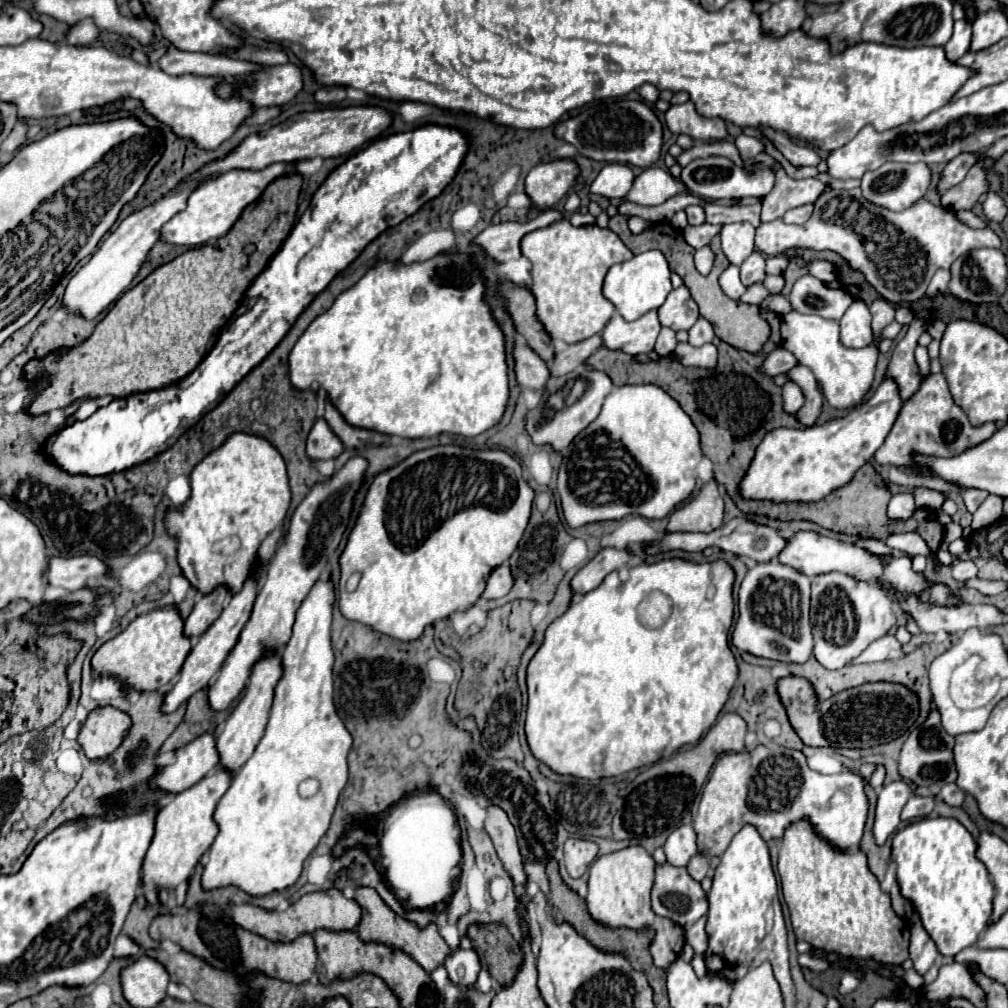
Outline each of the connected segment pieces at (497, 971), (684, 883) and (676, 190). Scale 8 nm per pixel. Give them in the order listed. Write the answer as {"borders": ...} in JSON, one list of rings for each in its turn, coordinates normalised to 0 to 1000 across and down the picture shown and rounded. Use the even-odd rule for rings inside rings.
{"borders":[[[[496,916],[468,918],[464,922],[464,932],[474,943],[478,959],[482,957],[486,967],[498,979],[504,979],[520,953],[516,936]]],[[[663,854],[651,858],[647,880],[647,904],[661,910],[679,922],[687,920],[702,904],[700,886],[679,860],[669,860]]],[[[647,164],[631,176],[625,193],[620,197],[633,203],[657,203],[661,197],[677,191],[681,191],[681,186],[675,178]]]]}

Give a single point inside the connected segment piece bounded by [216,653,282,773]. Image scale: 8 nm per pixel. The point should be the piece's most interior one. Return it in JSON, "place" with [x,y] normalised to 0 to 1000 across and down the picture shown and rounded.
{"place":[236,732]}

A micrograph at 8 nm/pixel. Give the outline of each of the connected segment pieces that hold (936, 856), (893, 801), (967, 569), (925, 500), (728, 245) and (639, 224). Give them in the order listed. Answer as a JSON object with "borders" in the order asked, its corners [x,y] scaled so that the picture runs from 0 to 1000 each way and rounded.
{"borders":[[[[929,811],[903,816],[887,828],[883,852],[889,856],[895,890],[907,898],[917,922],[935,947],[946,949],[970,934],[984,906],[986,878],[976,856],[968,852],[966,830],[948,813]]],[[[887,775],[875,781],[871,789],[867,820],[865,820],[865,826],[871,838],[877,838],[881,830],[889,824],[893,816],[893,805],[899,799],[901,791],[903,791],[903,781],[897,775]]],[[[962,555],[952,557],[948,563],[944,563],[944,570],[946,570],[946,574],[950,574],[950,576],[966,574],[968,568],[970,568],[970,561],[968,561],[966,557],[962,557]]],[[[909,485],[907,493],[909,493],[911,503],[921,503],[921,505],[931,505],[937,497],[937,491],[925,485]]],[[[726,221],[718,223],[716,249],[726,263],[736,263],[748,251],[748,225],[744,221]]],[[[626,214],[623,217],[623,225],[629,232],[635,232],[647,223],[646,219],[640,218],[633,214]]]]}

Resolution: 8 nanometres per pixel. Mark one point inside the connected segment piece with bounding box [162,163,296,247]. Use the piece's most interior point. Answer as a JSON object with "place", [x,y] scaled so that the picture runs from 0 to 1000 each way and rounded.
{"place":[211,206]}

